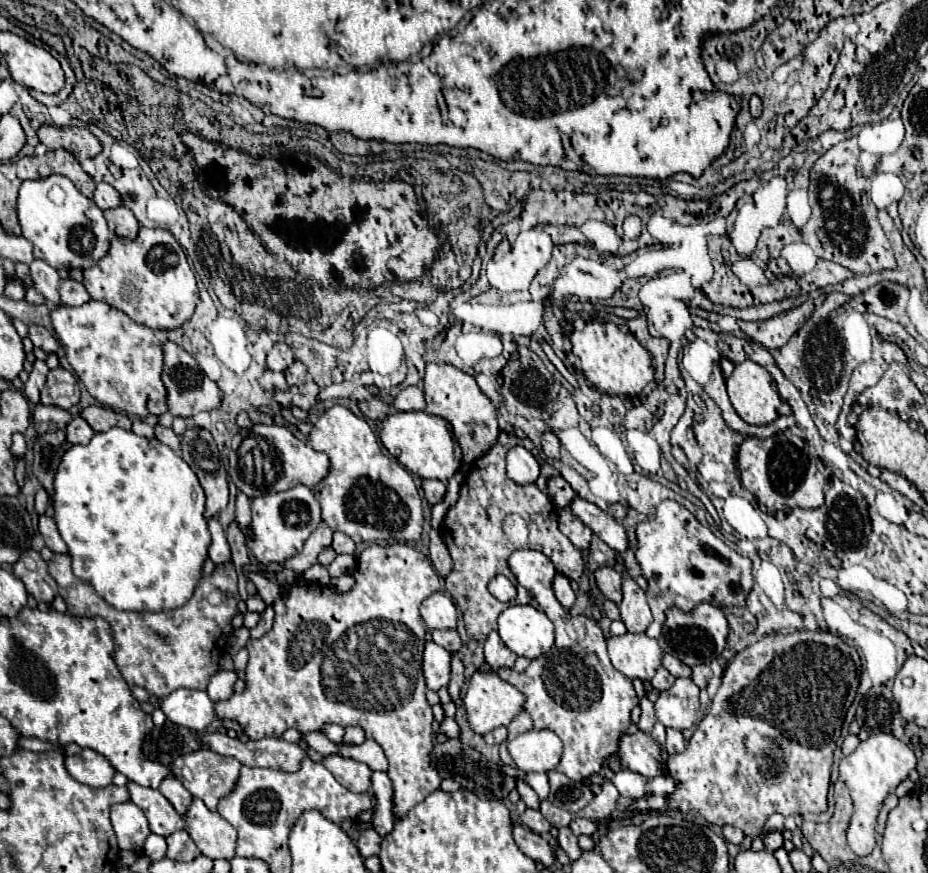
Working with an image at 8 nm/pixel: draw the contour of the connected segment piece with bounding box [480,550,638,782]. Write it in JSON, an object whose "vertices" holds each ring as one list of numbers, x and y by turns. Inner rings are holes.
{"vertices":[[516,550,508,564,516,580,532,594,542,612,552,620,556,628,556,644,544,656,534,658,524,672,516,672,514,668,494,670,486,662,480,664,480,668,482,672,498,672,502,680,526,696,524,710,532,716,534,728,548,728,564,742,564,754,556,770,582,782,596,774,604,760,616,752,618,738,630,726,630,712,638,706,638,696,632,682,610,664,606,640,598,622,583,615,571,615,569,610,558,604,552,590,552,580,556,576,554,564,538,550]]}

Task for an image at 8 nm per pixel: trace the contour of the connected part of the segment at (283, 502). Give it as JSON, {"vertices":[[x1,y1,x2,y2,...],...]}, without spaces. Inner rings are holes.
{"vertices":[[296,486,284,492,266,494,252,500,252,532,254,538,248,538,248,546,258,562,270,564,270,562,282,562,296,552,302,550,308,536,314,532,314,528,320,522,320,504,314,496,314,492,306,486]]}

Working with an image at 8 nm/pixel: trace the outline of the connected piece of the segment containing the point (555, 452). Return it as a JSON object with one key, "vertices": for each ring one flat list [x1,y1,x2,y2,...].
{"vertices":[[546,430,542,436,542,450,548,458,560,458,560,442,552,430]]}

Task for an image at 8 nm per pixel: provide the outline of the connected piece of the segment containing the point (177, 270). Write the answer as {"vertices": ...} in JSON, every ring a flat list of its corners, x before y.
{"vertices":[[140,228,134,240,118,238,118,236,112,238,108,254,98,264,94,264,94,268,84,270,84,286,90,292,92,300,106,302,122,310,136,324,146,324,148,328,154,330,172,330,182,326,194,314,198,302,198,288,194,274,186,262,186,254,182,252,174,236,168,230,160,230,160,228]]}

